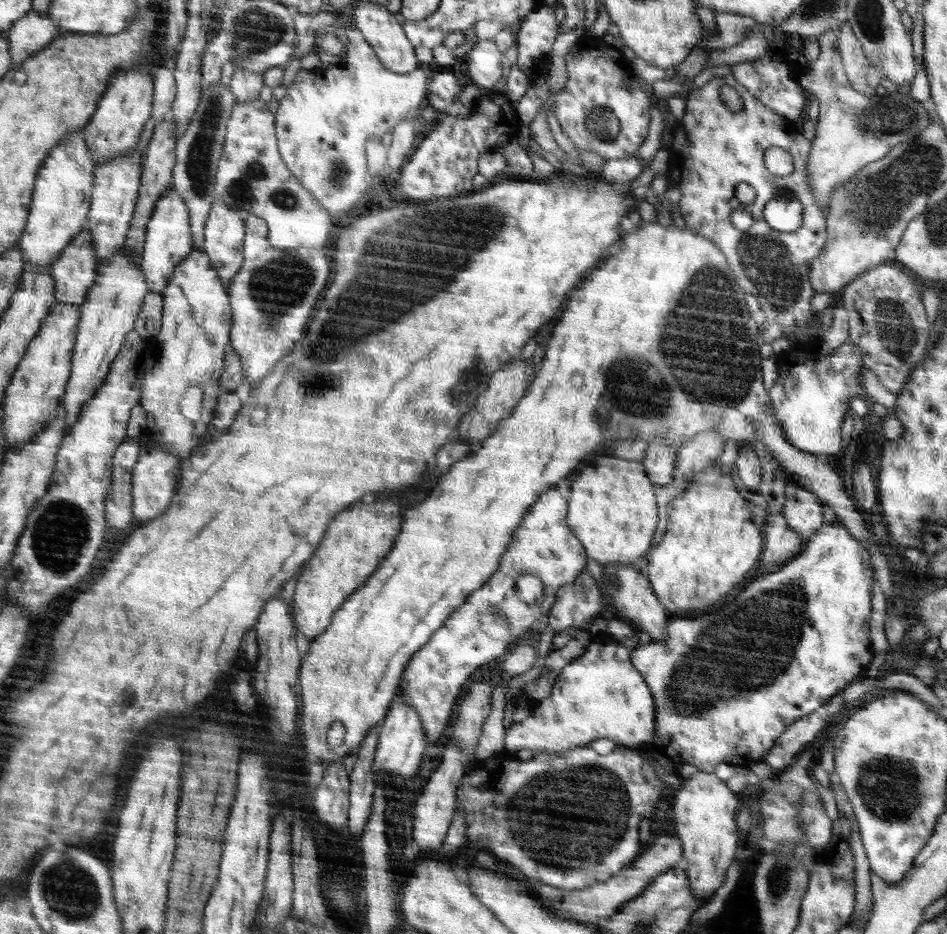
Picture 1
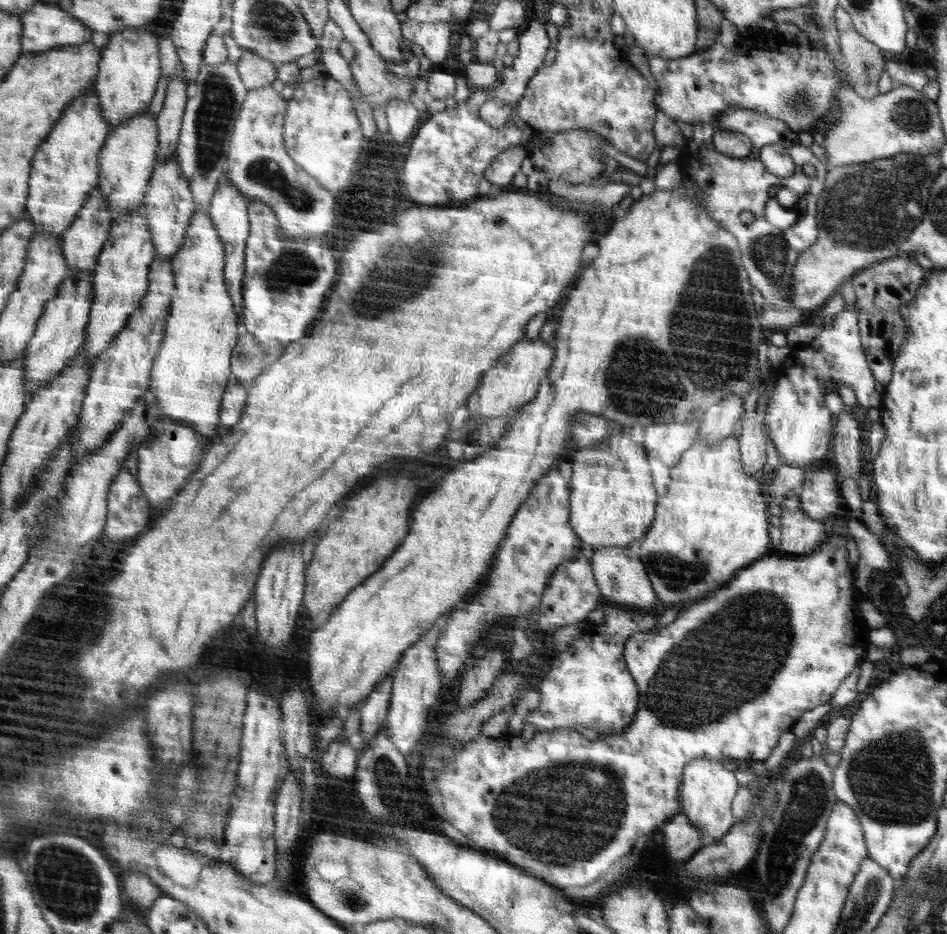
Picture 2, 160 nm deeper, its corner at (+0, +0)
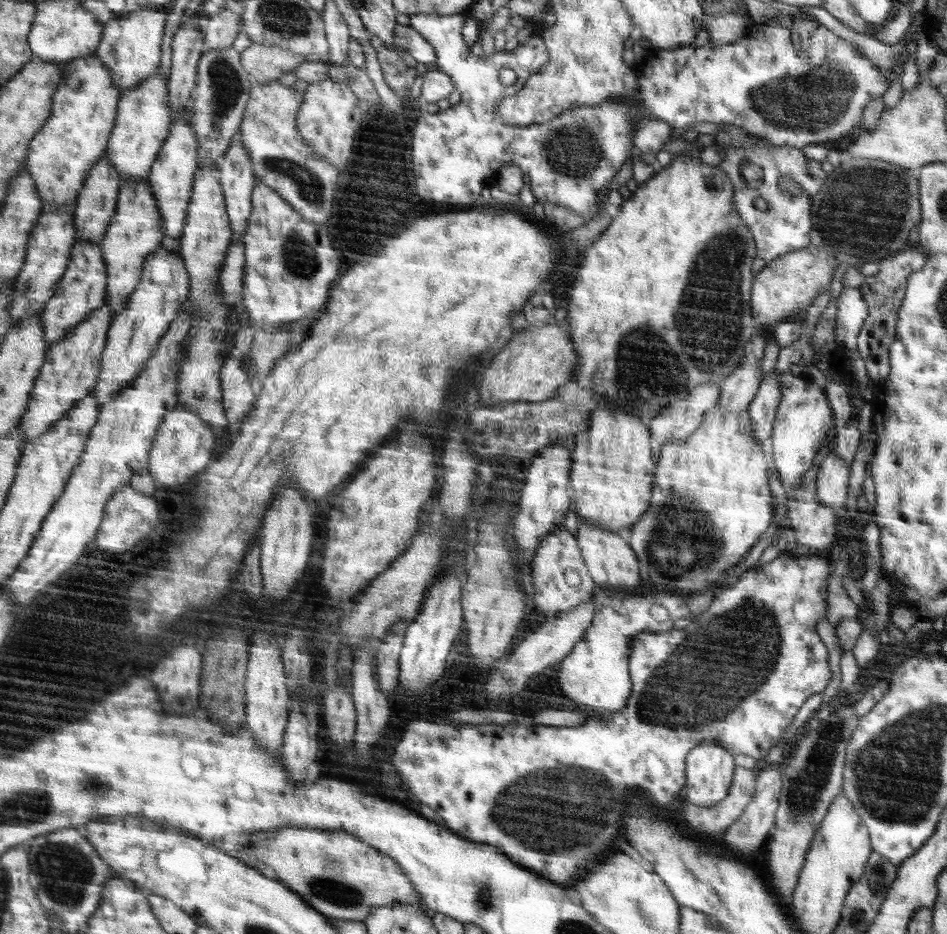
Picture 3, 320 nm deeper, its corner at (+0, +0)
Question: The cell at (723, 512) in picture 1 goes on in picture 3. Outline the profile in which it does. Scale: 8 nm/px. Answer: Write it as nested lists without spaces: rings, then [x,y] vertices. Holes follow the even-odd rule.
[[[716,404],[704,413],[704,418],[698,428],[691,432],[684,442],[668,442],[660,448],[660,454],[658,454],[658,490],[654,490],[654,506],[650,506],[646,518],[642,518],[642,522],[638,522],[638,526],[634,524],[626,534],[630,548],[635,552],[638,561],[642,586],[644,586],[644,582],[646,584],[650,582],[650,584],[654,584],[654,588],[660,586],[662,590],[674,591],[676,594],[686,596],[688,596],[688,592],[696,592],[700,588],[714,586],[716,580],[720,580],[728,568],[736,566],[748,554],[748,550],[758,542],[760,534],[770,526],[772,512],[774,512],[774,508],[772,508],[772,494],[768,488],[768,466],[766,466],[764,452],[762,452],[762,443],[753,435],[749,412],[746,410],[729,413]]]

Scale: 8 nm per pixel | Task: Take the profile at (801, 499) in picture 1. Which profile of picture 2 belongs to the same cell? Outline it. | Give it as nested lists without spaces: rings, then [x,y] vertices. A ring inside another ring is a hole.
[[[829,465],[813,466],[804,477],[802,488],[797,491],[801,507],[814,520],[830,516],[838,508],[838,486]]]

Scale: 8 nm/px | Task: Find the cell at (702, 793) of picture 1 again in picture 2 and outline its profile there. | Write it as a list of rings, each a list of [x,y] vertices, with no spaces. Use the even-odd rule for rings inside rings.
[[[700,757],[685,766],[685,784],[680,788],[682,815],[703,834],[705,844],[716,845],[725,837],[736,819],[732,817],[731,804],[738,792],[736,776],[721,762]]]

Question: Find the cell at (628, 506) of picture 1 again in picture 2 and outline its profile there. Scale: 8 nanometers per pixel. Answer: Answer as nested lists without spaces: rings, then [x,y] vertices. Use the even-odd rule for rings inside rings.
[[[614,425],[614,432],[605,440],[602,441],[597,447],[594,448],[577,448],[572,453],[572,459],[570,462],[571,474],[570,482],[572,482],[572,492],[574,492],[574,498],[570,497],[570,522],[573,525],[573,530],[577,533],[578,538],[587,542],[594,549],[610,548],[610,547],[628,547],[633,540],[639,539],[641,536],[645,536],[648,533],[648,528],[654,520],[654,506],[656,506],[656,492],[654,492],[654,482],[652,482],[652,476],[650,476],[650,468],[648,468],[649,460],[648,454],[645,451],[645,447],[642,443],[637,443],[630,439],[628,429]]]

